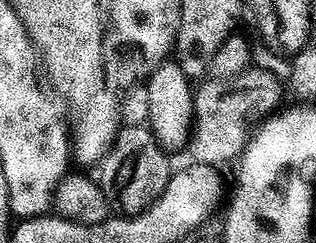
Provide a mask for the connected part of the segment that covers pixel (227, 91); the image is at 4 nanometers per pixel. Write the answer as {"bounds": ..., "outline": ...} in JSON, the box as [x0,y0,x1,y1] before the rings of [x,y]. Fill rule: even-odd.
{"bounds":[186,70,281,165],"outline":[[[255,70],[232,83],[224,78],[211,79],[205,79],[205,84],[201,88],[199,85],[192,97],[192,130],[186,151],[198,164],[231,165],[248,145],[254,129],[281,107],[280,84],[270,73]]]}

